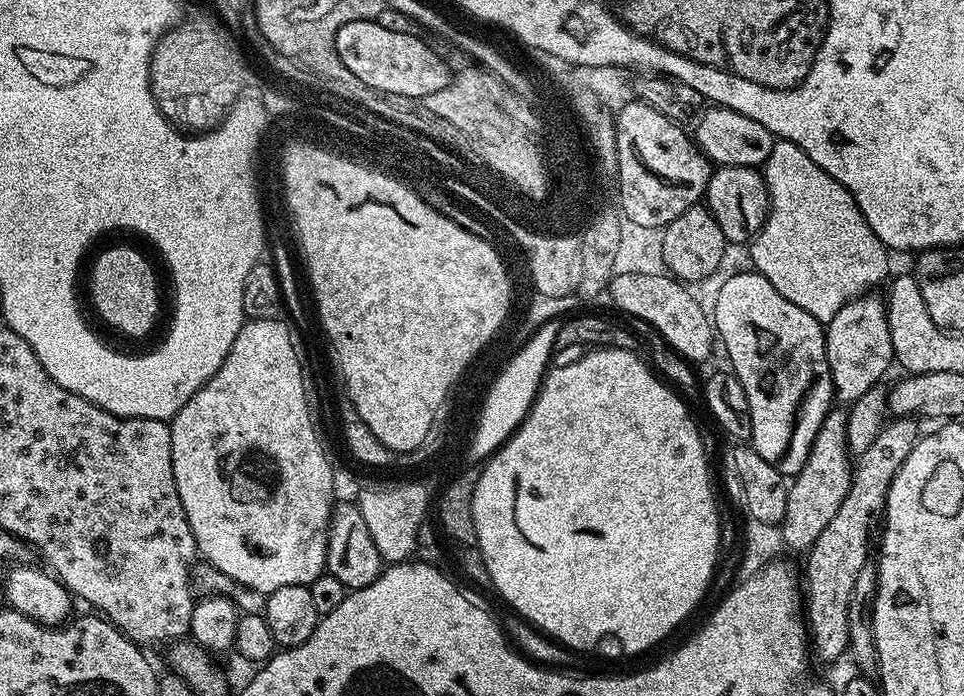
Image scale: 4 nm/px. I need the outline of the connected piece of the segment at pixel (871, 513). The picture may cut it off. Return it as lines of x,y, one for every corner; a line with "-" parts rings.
894,418
885,423
883,430
874,438
866,454
855,457
850,488
838,514
830,518
826,530
818,534
806,553
808,565
802,568
802,592
806,597
806,623
814,656
824,662
831,662
846,650
847,614
850,606
851,592
858,572
869,563
868,539
872,536
872,523
884,511
884,503
890,490
890,482
898,474
902,462
910,458
917,440
922,435
917,421
912,418

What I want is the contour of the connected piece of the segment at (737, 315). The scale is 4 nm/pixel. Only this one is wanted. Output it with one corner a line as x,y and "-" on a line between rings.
747,270
736,272
716,292
716,316
714,312
714,332
728,351
731,371
741,380
749,402
752,435
750,447
766,462
770,462
786,478
795,477
802,470
812,449
814,438
834,404
832,371
828,365
828,355
824,349
824,333
816,320
802,306
794,306
761,272

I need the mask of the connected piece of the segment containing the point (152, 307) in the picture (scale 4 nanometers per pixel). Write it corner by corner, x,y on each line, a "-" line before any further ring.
112,246
102,251
92,266
90,292
99,314
120,333
140,338
151,332
160,302
154,272
140,251
130,246

